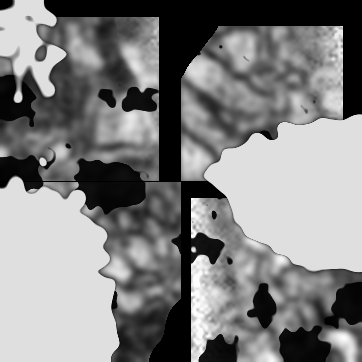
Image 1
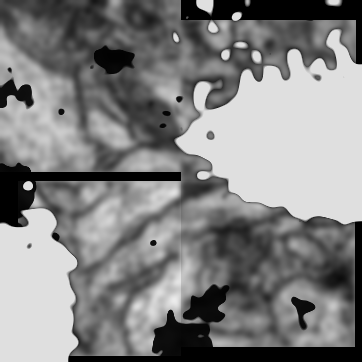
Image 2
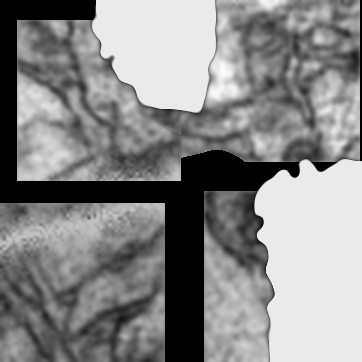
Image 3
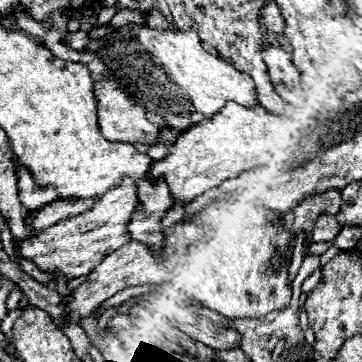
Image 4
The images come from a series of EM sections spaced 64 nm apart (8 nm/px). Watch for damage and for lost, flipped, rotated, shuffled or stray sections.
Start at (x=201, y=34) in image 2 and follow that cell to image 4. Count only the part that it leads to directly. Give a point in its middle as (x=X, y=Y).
(x=274, y=20)

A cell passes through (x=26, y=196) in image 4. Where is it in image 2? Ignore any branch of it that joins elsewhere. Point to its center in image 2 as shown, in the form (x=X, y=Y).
(x=66, y=199)

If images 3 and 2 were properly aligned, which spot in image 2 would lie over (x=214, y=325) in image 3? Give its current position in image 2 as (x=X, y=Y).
(x=16, y=119)

